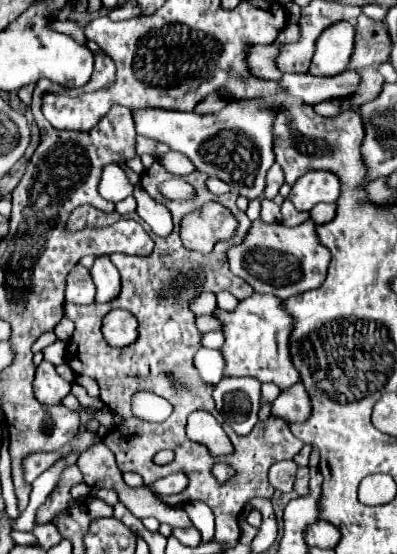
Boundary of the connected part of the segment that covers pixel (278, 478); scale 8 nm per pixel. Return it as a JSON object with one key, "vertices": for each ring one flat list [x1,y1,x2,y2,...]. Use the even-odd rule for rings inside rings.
{"vertices":[[295,461,273,463,271,469,269,469,269,483,279,491,289,493,289,491,293,491,295,473,297,473,297,463]]}

